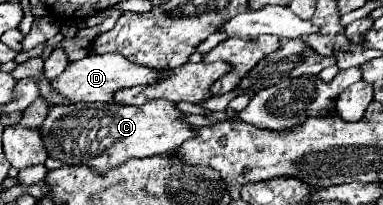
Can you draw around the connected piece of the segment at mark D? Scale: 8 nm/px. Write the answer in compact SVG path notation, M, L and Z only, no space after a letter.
M106 53L106 55L88 55L80 61L74 61L66 67L66 71L54 79L50 85L64 97L74 101L100 101L110 103L114 93L120 89L136 87L136 85L156 85L160 79L166 77L166 69L150 69L128 61L120 53Z

